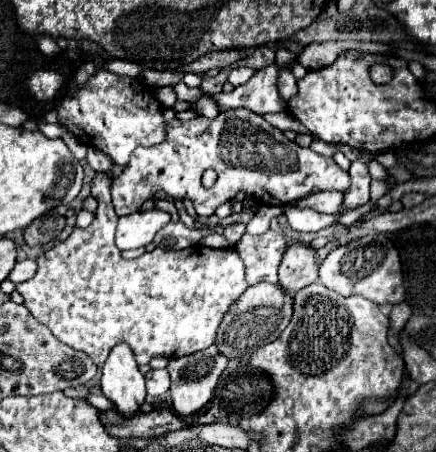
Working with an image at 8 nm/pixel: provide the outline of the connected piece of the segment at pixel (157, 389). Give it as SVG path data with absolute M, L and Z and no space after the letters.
M149 370L147 372L147 394L161 396L169 390L169 372L167 370Z

